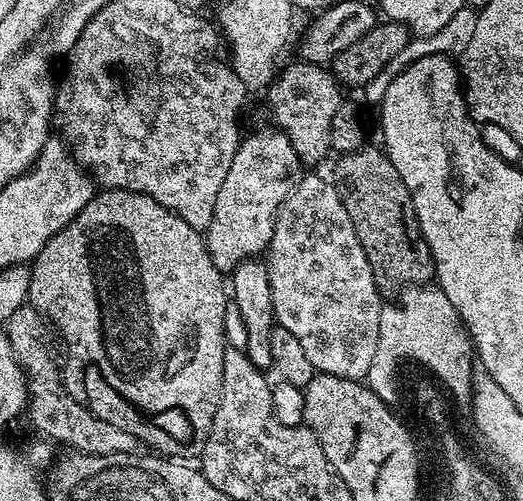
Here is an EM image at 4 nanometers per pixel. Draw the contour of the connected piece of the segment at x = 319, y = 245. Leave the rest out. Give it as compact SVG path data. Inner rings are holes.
M305 175L293 191L282 202L277 210L276 221L273 224L273 236L266 249L266 263L270 274L270 298L274 302L274 314L279 327L290 330L294 338L302 345L302 351L306 353L306 358L310 366L317 373L325 372L338 378L347 380L363 381L370 370L370 362L374 362L374 350L378 350L378 322L380 321L380 309L382 307L382 292L376 287L374 274L371 273L370 262L367 261L366 252L362 248L358 236L355 234L354 223L350 220L350 215L346 212L339 191L331 179L323 180L320 176Z

